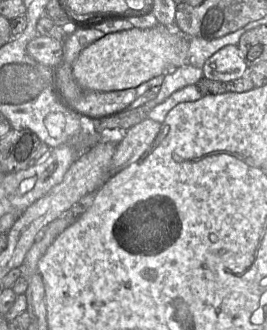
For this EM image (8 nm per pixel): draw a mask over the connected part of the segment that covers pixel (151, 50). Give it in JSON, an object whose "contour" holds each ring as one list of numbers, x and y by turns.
{"contour":[[158,24,148,29,132,28,109,33,82,50,73,62,72,73,84,90,111,92,136,88,188,64,188,38,173,27]]}

